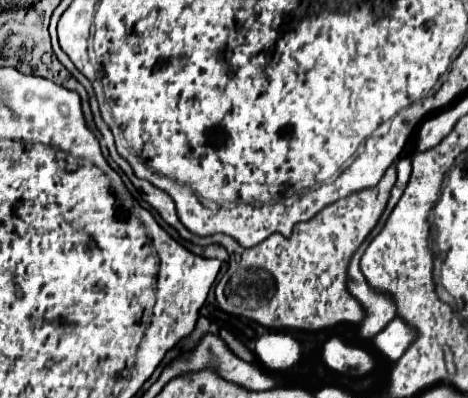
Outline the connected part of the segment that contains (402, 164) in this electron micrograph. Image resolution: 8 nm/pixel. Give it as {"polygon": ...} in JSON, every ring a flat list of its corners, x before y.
{"polygon":[[402,157,400,161,396,161,396,183,392,187,392,193,390,193,390,199,388,199,388,209,396,205,396,201,400,199,402,191,406,189,406,183,410,179,410,171,412,171,412,165,410,165,410,157]]}

